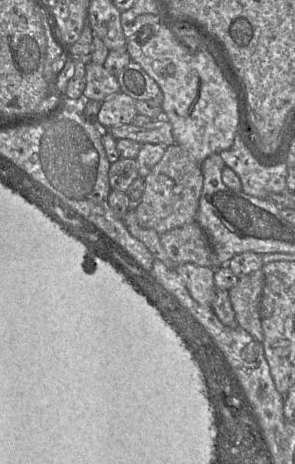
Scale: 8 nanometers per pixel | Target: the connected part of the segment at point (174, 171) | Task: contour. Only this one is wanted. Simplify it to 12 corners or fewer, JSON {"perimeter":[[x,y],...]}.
{"perimeter":[[182,146],[144,179],[140,226],[162,234],[194,222],[203,180]]}

